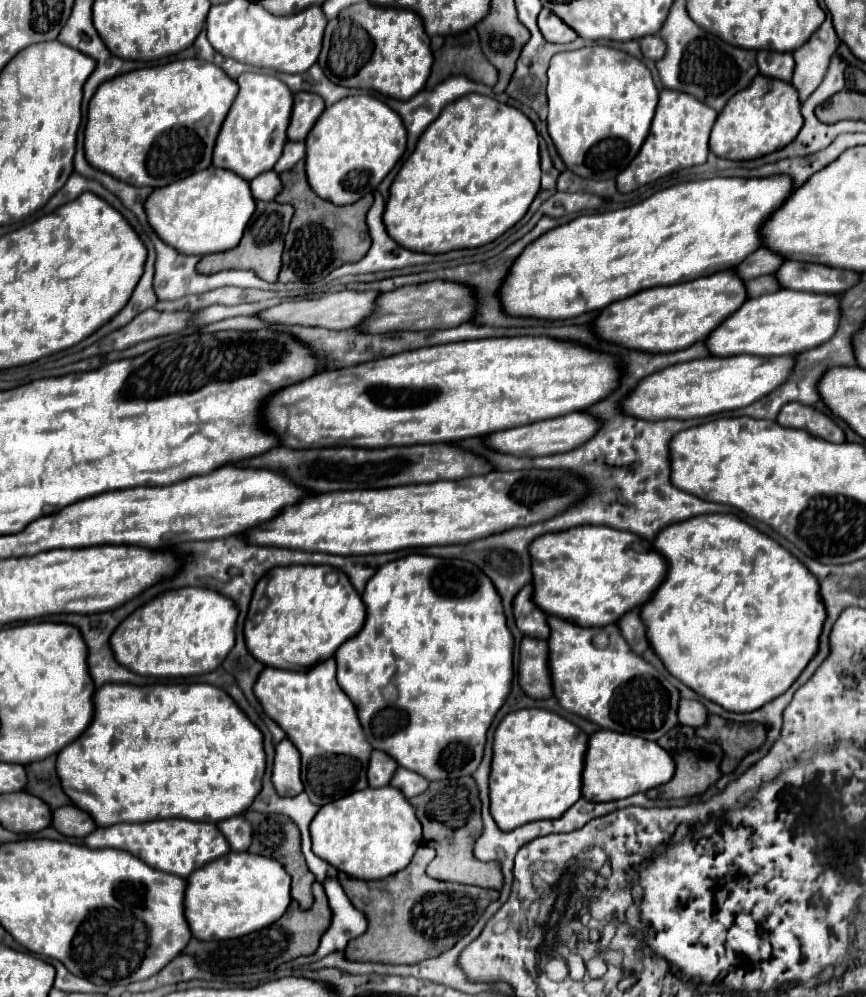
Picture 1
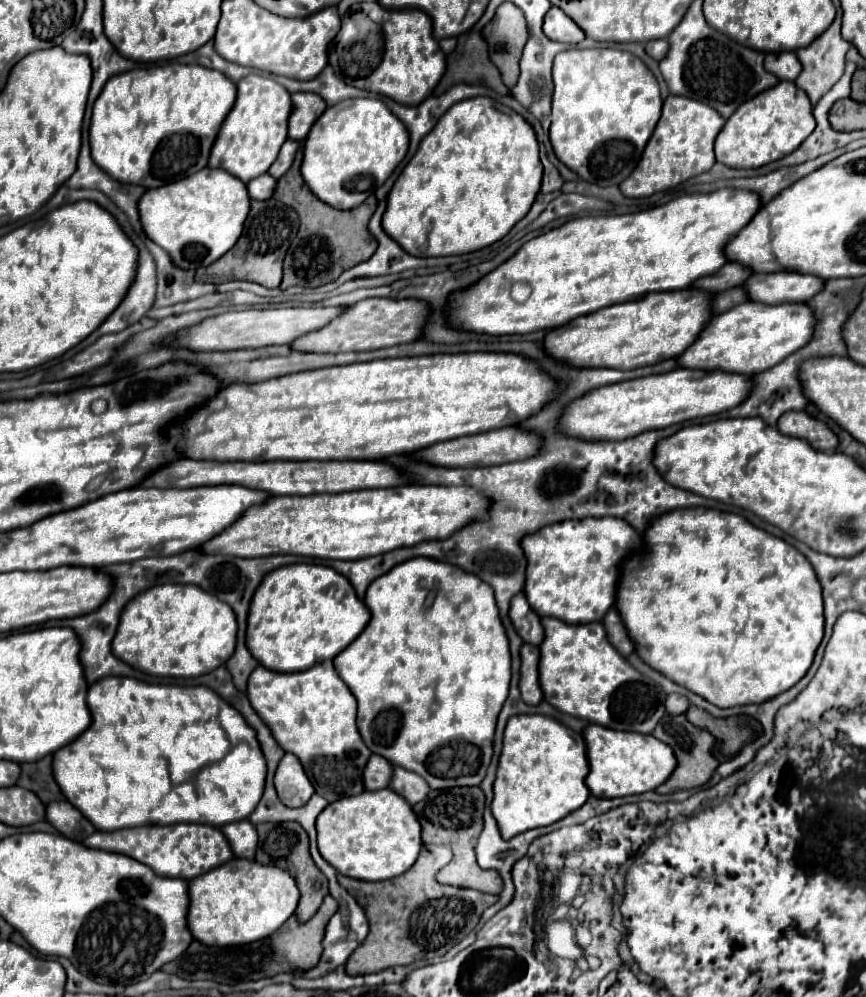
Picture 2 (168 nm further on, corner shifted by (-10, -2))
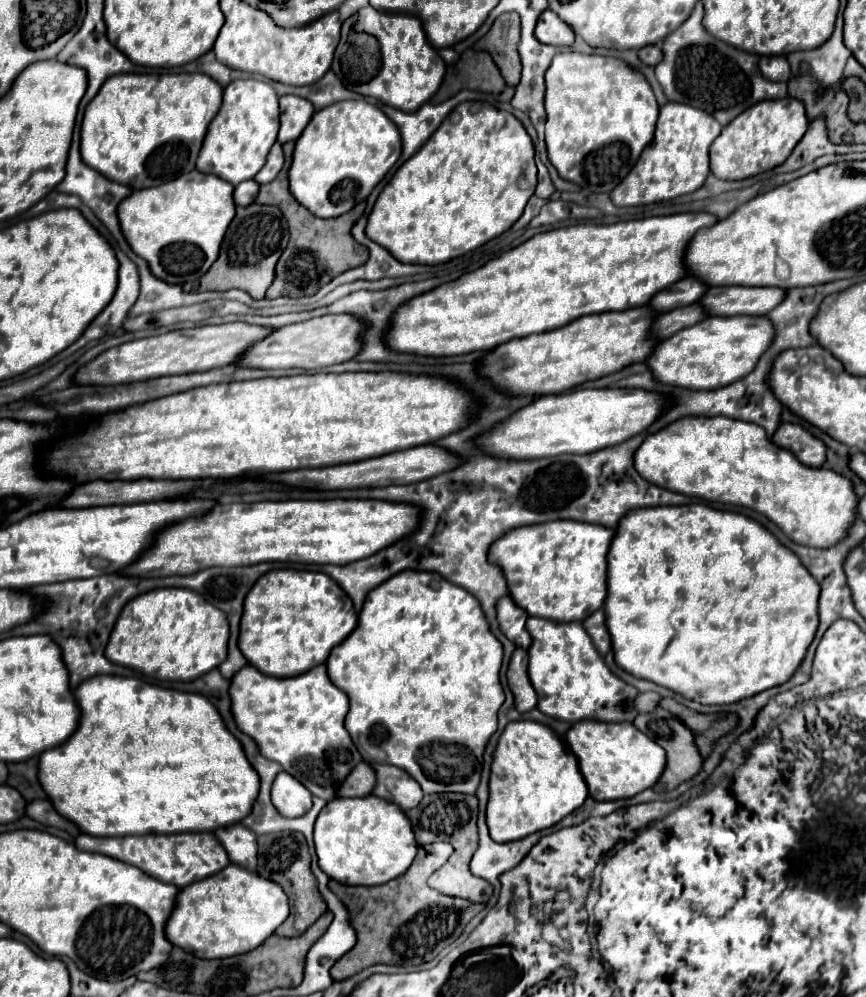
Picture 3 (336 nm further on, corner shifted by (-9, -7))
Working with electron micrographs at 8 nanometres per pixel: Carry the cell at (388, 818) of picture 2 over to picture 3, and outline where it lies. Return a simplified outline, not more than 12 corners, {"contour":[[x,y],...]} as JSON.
{"contour":[[377,796],[319,812],[329,878],[379,886],[417,854],[409,818]]}

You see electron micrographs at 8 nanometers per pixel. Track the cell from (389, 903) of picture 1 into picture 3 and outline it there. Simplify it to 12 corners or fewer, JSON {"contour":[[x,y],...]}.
{"contour":[[447,842],[421,846],[381,886],[329,880],[357,944],[331,968],[417,966],[461,936],[485,904],[427,886]]}

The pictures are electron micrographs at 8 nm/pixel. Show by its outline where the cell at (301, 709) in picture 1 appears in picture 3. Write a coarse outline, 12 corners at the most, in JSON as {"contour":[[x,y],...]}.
{"contour":[[323,664],[231,678],[237,728],[313,796],[361,762]]}

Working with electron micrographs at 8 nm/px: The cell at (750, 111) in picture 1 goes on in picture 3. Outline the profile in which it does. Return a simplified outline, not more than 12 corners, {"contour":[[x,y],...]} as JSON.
{"contour":[[763,100],[709,148],[711,172],[745,180],[783,164],[805,104]]}

